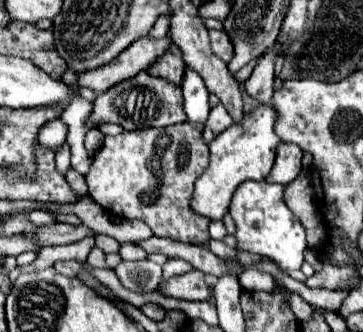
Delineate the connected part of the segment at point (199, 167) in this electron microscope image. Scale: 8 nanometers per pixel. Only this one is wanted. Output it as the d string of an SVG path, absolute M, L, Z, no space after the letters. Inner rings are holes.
M182 122L168 128L138 128L104 138L86 174L88 194L110 214L146 222L154 236L188 244L206 244L210 238L210 220L192 212L190 198L194 182L208 164L210 152L202 140L200 124Z

